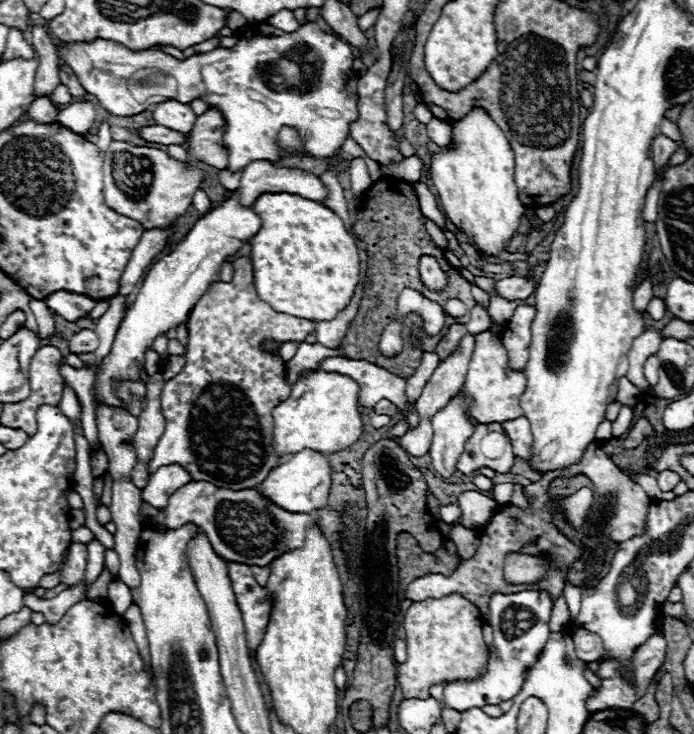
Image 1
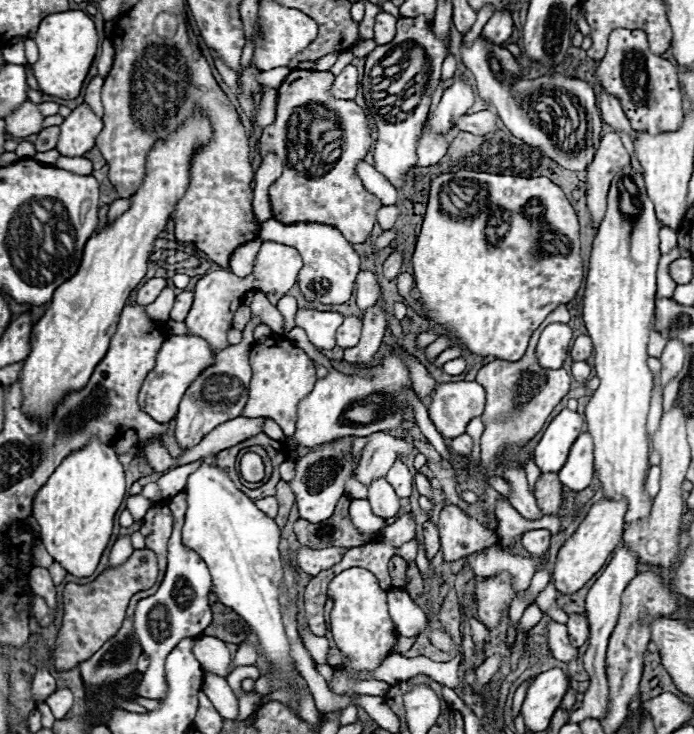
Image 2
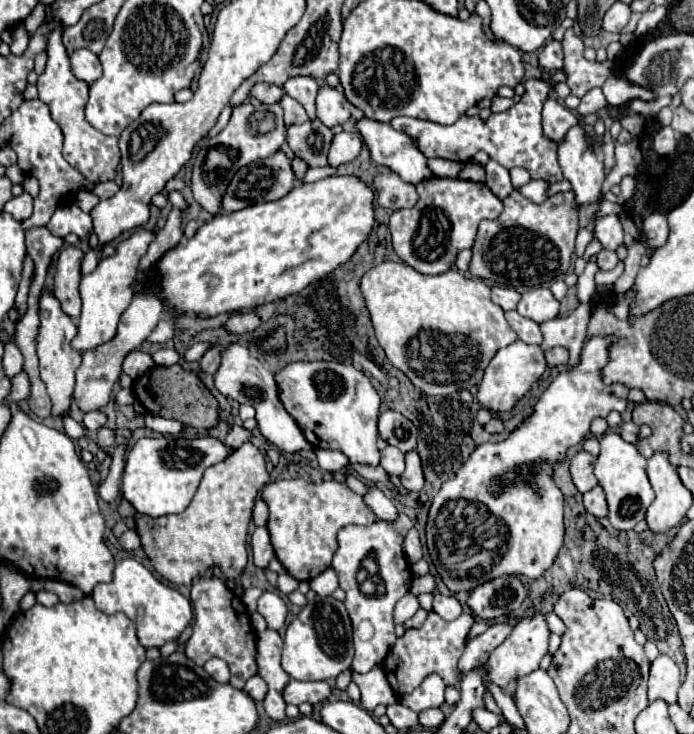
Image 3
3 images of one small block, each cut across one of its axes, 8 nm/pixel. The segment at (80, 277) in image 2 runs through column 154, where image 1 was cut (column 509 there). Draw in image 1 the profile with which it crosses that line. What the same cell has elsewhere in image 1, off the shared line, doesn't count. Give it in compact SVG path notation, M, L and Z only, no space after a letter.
M472 108L460 122L452 124L452 140L448 146L444 146L438 154L432 154L430 158L430 176L436 186L438 202L444 212L444 216L456 224L460 232L464 232L480 252L488 256L496 256L502 250L506 250L506 242L516 232L522 216L524 216L524 204L518 200L516 184L514 184L514 152L510 148L508 138L500 130L500 126L490 118L490 114L484 108Z

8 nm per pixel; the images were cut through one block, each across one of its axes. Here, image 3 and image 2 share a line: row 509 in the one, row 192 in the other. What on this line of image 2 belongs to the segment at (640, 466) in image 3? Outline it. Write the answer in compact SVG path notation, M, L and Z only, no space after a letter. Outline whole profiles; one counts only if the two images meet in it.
M624 166L610 184L606 216L594 238L582 318L588 336L594 342L594 368L600 378L600 388L586 404L586 424L594 442L594 470L604 498L624 498L628 502L624 516L626 524L646 520L652 508L652 498L646 492L646 418L654 378L646 366L646 344L656 296L660 228L662 224L656 220L654 204L646 194L642 174L638 174L634 166Z

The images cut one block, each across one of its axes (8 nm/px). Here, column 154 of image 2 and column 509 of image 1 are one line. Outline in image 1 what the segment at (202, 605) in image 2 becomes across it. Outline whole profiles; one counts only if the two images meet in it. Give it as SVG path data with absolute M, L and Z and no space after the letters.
M522 590L516 594L496 592L490 596L488 610L488 624L494 630L494 648L488 650L488 670L480 678L452 680L444 686L444 704L458 712L514 698L524 682L524 672L536 662L536 656L542 652L544 642L550 636L548 620L552 612L552 598L546 590Z

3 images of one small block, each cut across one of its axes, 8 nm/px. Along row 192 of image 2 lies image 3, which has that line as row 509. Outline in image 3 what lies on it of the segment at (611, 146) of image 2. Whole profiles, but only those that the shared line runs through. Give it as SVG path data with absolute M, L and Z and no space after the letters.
M594 486L592 490L588 490L584 494L584 506L590 514L594 514L596 518L604 518L606 512L608 512L608 504L606 504L606 498L604 498L604 492L600 486Z

